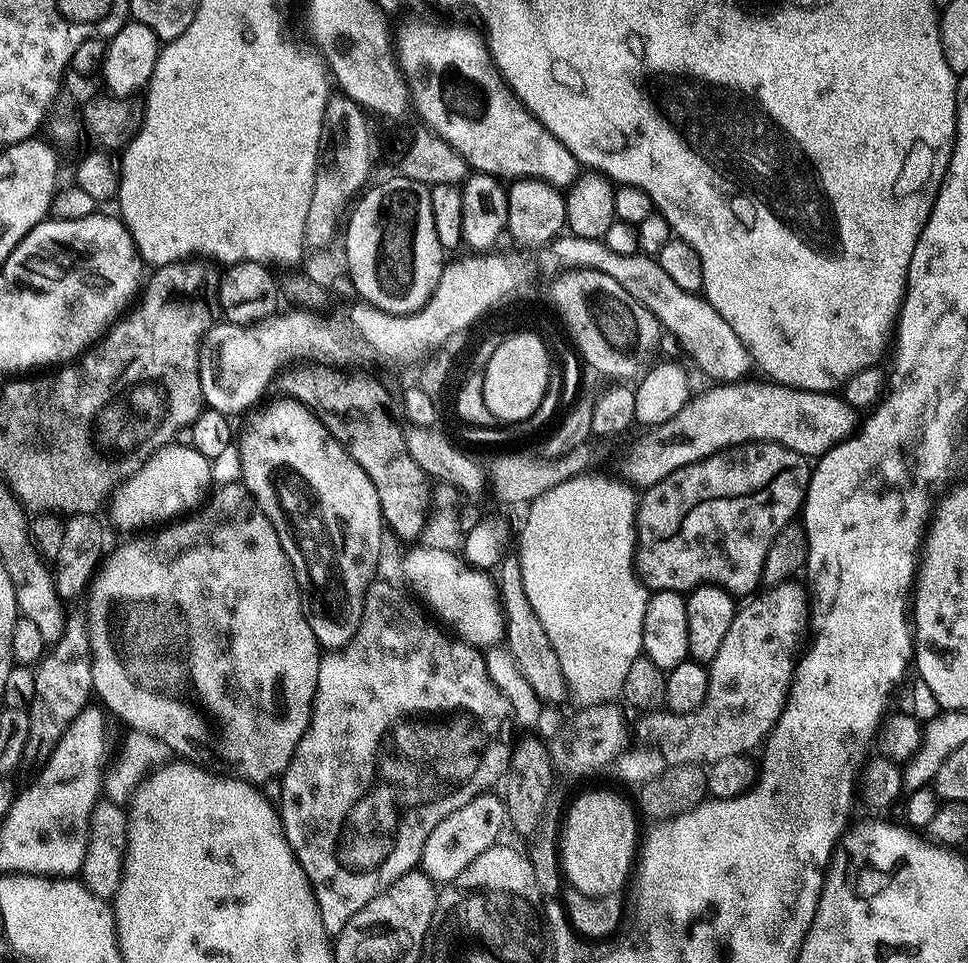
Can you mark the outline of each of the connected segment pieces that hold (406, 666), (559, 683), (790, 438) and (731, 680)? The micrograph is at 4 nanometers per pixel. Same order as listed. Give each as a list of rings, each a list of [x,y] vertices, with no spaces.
[[[383,578],[373,580],[368,587],[368,593],[364,595],[364,617],[358,634],[344,649],[321,655],[312,722],[290,766],[279,781],[281,784],[278,811],[284,827],[284,837],[288,839],[290,850],[294,850],[302,870],[306,870],[306,878],[318,902],[318,914],[322,914],[322,926],[326,926],[328,935],[332,938],[339,936],[346,922],[350,922],[350,918],[354,918],[354,914],[358,914],[358,910],[362,910],[362,906],[366,906],[370,898],[378,898],[382,890],[386,890],[398,878],[413,871],[419,865],[422,846],[426,846],[426,838],[430,838],[434,826],[438,826],[442,818],[450,818],[454,810],[462,810],[462,806],[470,803],[475,796],[495,789],[500,775],[503,777],[509,771],[512,761],[514,713],[507,696],[502,694],[502,690],[498,690],[498,686],[494,686],[493,673],[486,666],[484,652],[475,644],[467,644],[465,640],[445,631],[403,587],[401,588]]]
[[[505,551],[501,556],[494,572],[494,583],[502,609],[502,636],[505,641],[508,639],[508,652],[516,663],[515,671],[523,676],[527,691],[533,692],[537,701],[548,706],[563,705],[570,691],[562,672],[562,662],[558,662],[558,654],[554,654],[554,646],[550,646],[550,638],[546,638],[546,630],[542,630],[542,622],[538,622],[534,606],[530,606],[526,598],[526,590],[522,586],[522,566],[515,551]]]
[[[752,379],[737,383],[717,383],[710,386],[714,388],[708,388],[705,392],[697,391],[688,404],[682,406],[678,414],[674,414],[674,418],[659,425],[657,430],[651,431],[654,433],[629,450],[628,461],[624,464],[625,470],[628,471],[627,477],[643,489],[651,488],[653,484],[662,482],[662,478],[674,474],[674,470],[682,466],[705,460],[727,448],[753,442],[775,442],[803,456],[819,458],[825,456],[839,440],[852,435],[858,427],[857,409],[849,406],[839,395],[834,396],[831,391],[811,392],[794,389],[785,384],[765,382],[763,379]]]
[[[796,582],[779,584],[765,593],[762,596],[753,595],[747,601],[749,604],[745,608],[743,605],[737,611],[734,622],[730,622],[730,631],[722,641],[718,654],[710,662],[708,693],[702,706],[698,706],[692,712],[677,712],[668,718],[672,720],[663,720],[659,711],[645,712],[639,717],[636,728],[634,724],[630,743],[614,761],[614,769],[616,768],[617,774],[626,783],[643,786],[648,780],[658,778],[674,766],[707,766],[718,762],[718,758],[742,756],[751,753],[751,748],[759,749],[768,739],[768,733],[775,726],[780,711],[784,708],[788,687],[792,685],[792,674],[796,671],[798,649],[801,647],[800,635],[803,632],[805,635],[809,627],[810,598],[805,589],[801,585],[799,588]]]

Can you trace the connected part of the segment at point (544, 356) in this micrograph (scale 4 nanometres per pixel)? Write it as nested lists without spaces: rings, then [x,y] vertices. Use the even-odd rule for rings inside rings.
[[[517,330],[507,335],[494,351],[485,368],[484,396],[486,406],[500,422],[519,422],[530,418],[543,395],[546,394],[548,382],[548,348],[540,336],[531,330]]]

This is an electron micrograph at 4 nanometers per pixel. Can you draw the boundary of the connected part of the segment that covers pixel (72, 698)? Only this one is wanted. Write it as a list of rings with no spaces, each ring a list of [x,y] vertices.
[[[84,610],[69,611],[64,617],[62,638],[58,638],[58,642],[45,651],[40,663],[34,668],[34,702],[27,710],[30,738],[27,739],[24,751],[25,761],[29,765],[32,763],[36,766],[48,759],[66,726],[78,718],[83,708],[89,707],[93,696],[88,614]]]

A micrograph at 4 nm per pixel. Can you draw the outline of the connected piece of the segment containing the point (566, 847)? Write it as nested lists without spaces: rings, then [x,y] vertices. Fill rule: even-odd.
[[[584,792],[568,812],[566,808],[558,832],[559,863],[563,879],[571,887],[587,896],[615,896],[627,880],[629,883],[638,856],[634,808],[633,812],[616,792]]]

